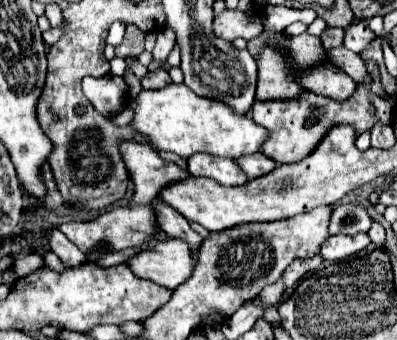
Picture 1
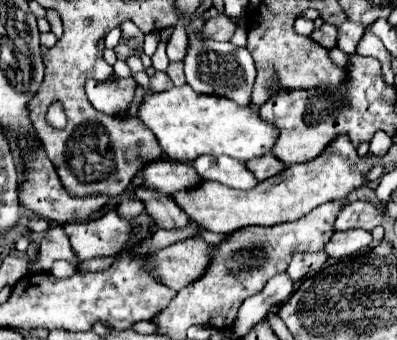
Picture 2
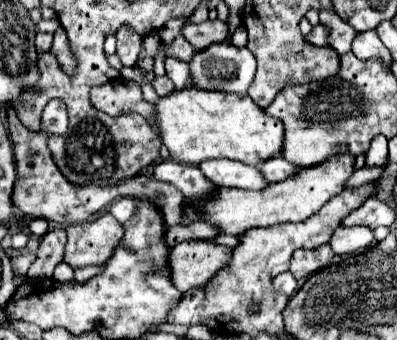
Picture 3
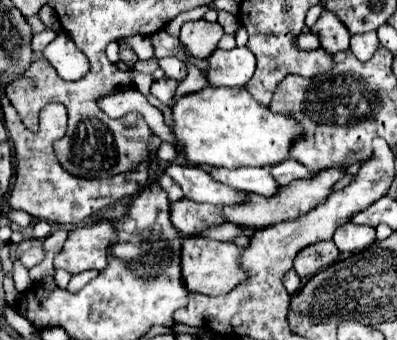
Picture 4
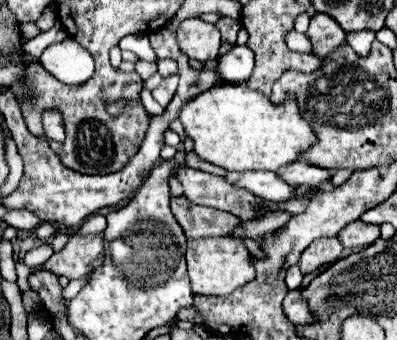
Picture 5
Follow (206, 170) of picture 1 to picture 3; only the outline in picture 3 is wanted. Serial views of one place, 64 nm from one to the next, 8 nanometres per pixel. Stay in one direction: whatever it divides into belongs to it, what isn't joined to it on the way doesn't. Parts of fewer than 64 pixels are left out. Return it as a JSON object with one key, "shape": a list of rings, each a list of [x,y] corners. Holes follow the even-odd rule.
{"shape":[[[204,160],[198,168],[216,186],[262,190],[268,184],[268,180],[260,174],[258,166],[240,164],[234,160]]]}

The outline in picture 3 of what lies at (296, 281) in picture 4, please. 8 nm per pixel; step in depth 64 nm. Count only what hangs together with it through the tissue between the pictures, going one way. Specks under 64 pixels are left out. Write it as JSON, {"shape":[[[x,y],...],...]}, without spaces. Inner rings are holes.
{"shape":[[[290,272],[278,274],[278,276],[272,280],[272,288],[274,288],[274,292],[292,296],[292,294],[296,292],[296,278],[294,278]]]}

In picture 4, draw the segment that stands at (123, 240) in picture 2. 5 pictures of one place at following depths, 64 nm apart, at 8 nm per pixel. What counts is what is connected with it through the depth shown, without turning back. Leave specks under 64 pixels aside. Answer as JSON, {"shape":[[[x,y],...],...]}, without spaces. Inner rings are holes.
{"shape":[[[102,220],[90,226],[74,228],[68,232],[68,240],[54,260],[56,268],[64,268],[70,274],[78,274],[90,268],[102,270],[110,246],[116,242],[116,230],[112,220]]]}

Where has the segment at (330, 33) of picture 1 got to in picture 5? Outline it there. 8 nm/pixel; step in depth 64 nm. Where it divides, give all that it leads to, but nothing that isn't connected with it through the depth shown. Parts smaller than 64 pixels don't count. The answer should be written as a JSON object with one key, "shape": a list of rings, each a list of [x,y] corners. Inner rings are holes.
{"shape":[[[292,30],[292,32],[290,32],[290,50],[310,54],[310,52],[312,52],[312,40],[308,40],[306,34],[300,34],[300,32]]]}

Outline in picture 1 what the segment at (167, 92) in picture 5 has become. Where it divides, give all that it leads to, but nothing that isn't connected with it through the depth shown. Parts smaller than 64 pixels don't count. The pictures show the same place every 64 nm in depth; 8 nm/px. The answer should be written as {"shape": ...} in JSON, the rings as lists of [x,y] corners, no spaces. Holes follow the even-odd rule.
{"shape":[[[160,68],[160,70],[148,72],[144,78],[140,78],[140,82],[144,90],[158,90],[158,88],[168,86],[172,80],[170,80],[170,74],[164,68]]]}

